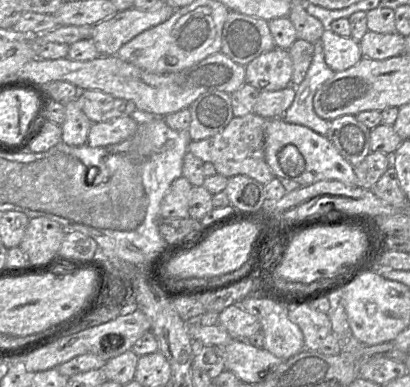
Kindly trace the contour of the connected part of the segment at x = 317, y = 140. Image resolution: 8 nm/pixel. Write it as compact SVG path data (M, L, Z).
M282 118L266 121L265 161L274 177L293 180L300 186L309 186L323 180L336 180L347 186L358 186L354 167L339 154L327 137L305 126L288 123Z

